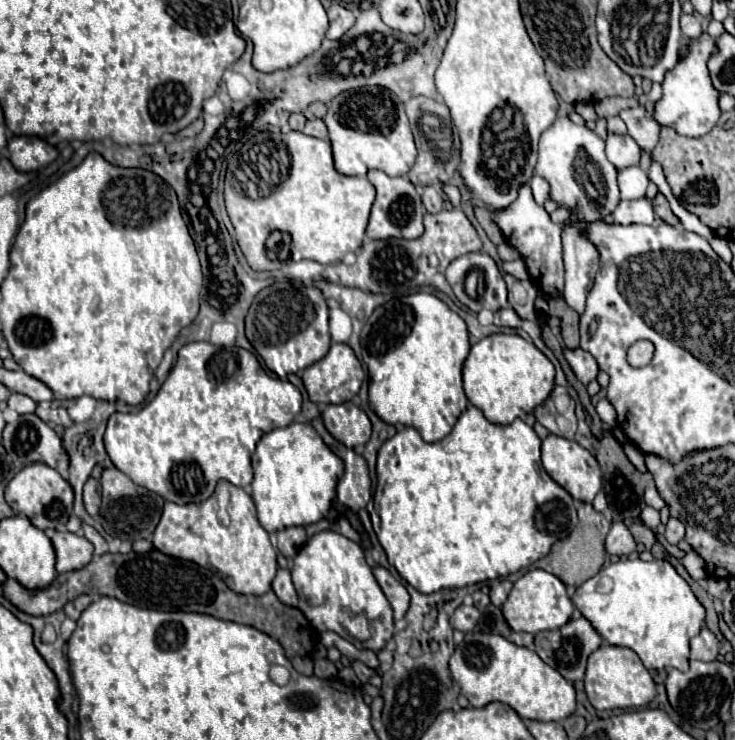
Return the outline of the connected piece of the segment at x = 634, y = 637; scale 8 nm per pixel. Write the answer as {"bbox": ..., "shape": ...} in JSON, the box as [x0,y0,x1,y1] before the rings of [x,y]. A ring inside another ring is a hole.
{"bbox":[573,558,705,670],"shape":[[[629,558],[619,560],[615,564],[609,564],[601,568],[601,572],[587,582],[583,582],[575,594],[573,594],[575,608],[591,622],[591,626],[601,634],[601,638],[607,644],[613,646],[625,646],[637,652],[643,666],[647,670],[661,670],[667,666],[673,666],[677,670],[687,670],[689,664],[689,640],[699,634],[705,608],[691,592],[689,584],[675,572],[675,568],[667,560],[651,560],[643,562],[641,558]]]}

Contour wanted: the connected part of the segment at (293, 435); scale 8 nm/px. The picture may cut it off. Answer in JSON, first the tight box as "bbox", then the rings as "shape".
{"bbox":[251,422,343,532],"shape":[[[309,422],[275,428],[261,436],[253,454],[254,478],[251,496],[257,506],[257,518],[267,532],[279,532],[289,526],[309,526],[337,514],[337,480],[343,476],[343,460],[333,454]]]}

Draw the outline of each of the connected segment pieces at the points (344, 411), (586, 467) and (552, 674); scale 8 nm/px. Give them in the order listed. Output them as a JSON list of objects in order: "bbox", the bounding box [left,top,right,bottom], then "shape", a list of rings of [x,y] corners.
[{"bbox":[321,402,371,448],"shape":[[[353,402],[327,404],[321,418],[329,434],[339,442],[343,442],[347,448],[367,444],[371,436],[371,422],[367,414]]]},{"bbox":[541,434,601,502],"shape":[[[549,434],[541,446],[541,462],[543,462],[545,472],[557,484],[561,484],[575,500],[593,502],[595,494],[601,490],[601,470],[599,470],[595,456],[589,450],[581,448],[575,440],[567,440],[567,438]]]},{"bbox":[449,632,575,722],"shape":[[[467,632],[463,642],[455,648],[449,668],[461,694],[473,708],[483,708],[491,702],[511,706],[523,720],[555,720],[561,722],[575,712],[575,688],[551,666],[547,666],[537,652],[517,646],[503,636]]]}]

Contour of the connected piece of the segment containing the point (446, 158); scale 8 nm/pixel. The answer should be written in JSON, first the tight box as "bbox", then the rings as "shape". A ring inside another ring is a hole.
{"bbox":[407,96,459,186],"shape":[[[415,96],[407,104],[407,118],[411,122],[411,130],[415,136],[415,146],[417,146],[417,162],[409,170],[409,180],[417,186],[429,186],[439,182],[449,182],[453,172],[459,166],[459,134],[451,122],[449,108],[445,104],[439,104],[427,96]]]}

